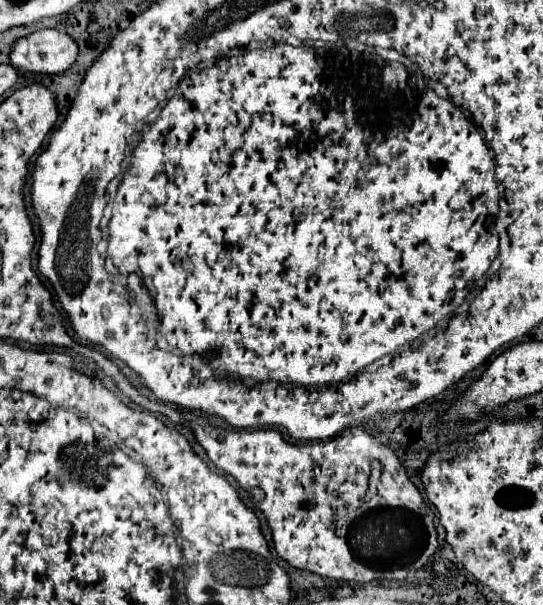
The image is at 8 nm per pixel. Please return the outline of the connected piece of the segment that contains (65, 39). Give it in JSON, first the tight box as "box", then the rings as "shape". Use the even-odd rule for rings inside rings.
{"box":[11,29,79,73],"shape":[[[43,29],[19,39],[11,49],[11,63],[25,71],[63,73],[69,69],[79,53],[75,39],[57,29]]]}

